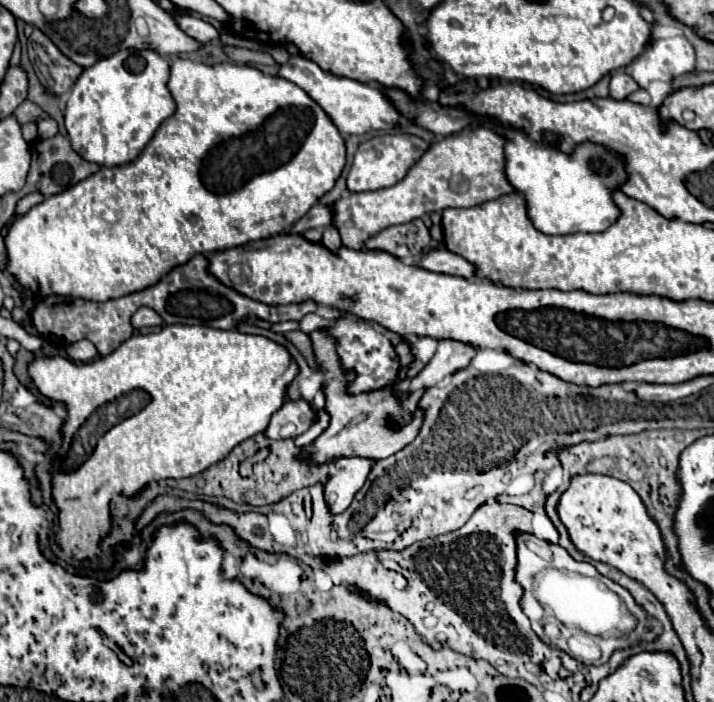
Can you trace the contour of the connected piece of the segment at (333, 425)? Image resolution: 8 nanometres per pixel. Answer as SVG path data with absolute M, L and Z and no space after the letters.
M316 329L310 333L314 355L318 363L322 365L324 385L326 385L326 411L330 413L330 427L310 445L302 449L302 457L306 463L324 463L324 461L336 461L338 457L358 455L358 457L370 457L370 459L386 459L398 451L402 451L408 443L412 443L422 427L424 411L422 407L416 407L406 415L404 425L392 425L390 417L396 417L402 413L404 403L398 395L394 395L394 387L398 381L402 381L410 369L410 365L416 361L412 353L412 345L402 339L398 345L394 345L394 351L398 351L398 361L402 367L398 369L398 379L390 387L382 387L382 391L366 391L366 395L350 395L346 391L346 375L342 375L342 367L338 367L338 353L334 351L334 339L326 335L326 329Z

